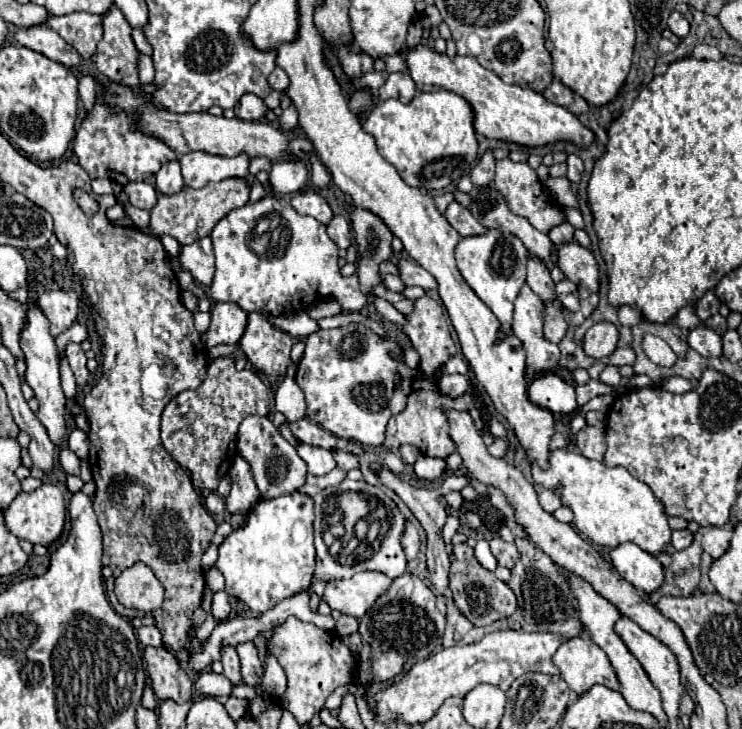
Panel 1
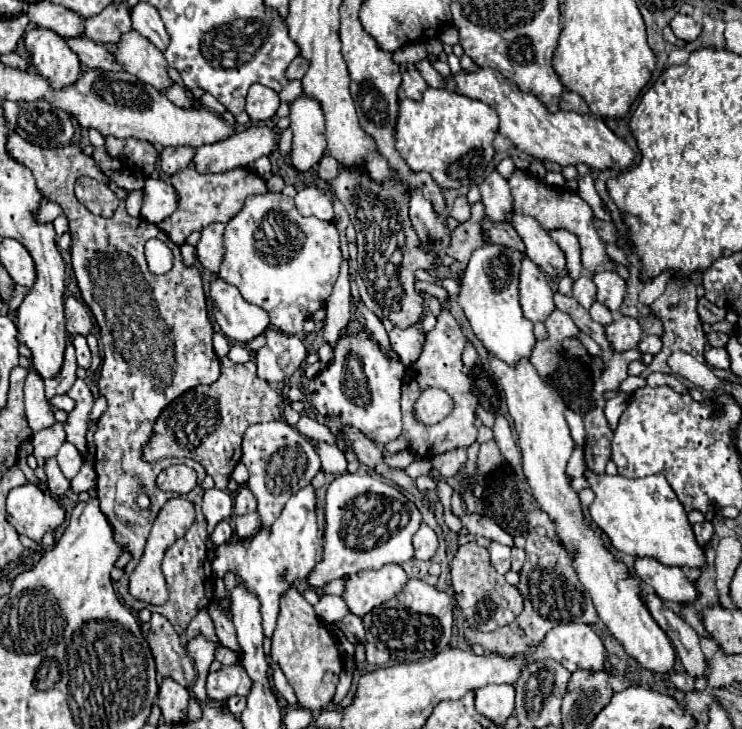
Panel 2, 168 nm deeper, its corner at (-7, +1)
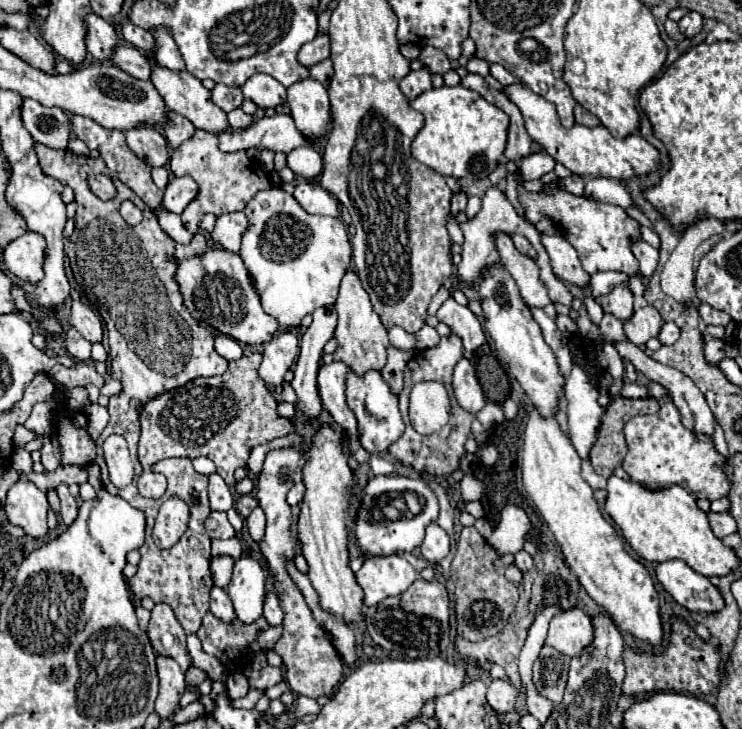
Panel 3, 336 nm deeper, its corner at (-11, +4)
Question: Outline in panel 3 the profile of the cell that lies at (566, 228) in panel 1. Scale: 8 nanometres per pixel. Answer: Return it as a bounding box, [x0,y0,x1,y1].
[582,297,604,326]

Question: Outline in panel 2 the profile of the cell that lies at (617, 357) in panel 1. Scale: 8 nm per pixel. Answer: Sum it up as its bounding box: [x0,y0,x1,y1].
[638,337,662,355]

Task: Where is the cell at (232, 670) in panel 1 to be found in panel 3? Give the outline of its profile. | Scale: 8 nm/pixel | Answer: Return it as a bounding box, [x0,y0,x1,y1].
[210,586,236,622]

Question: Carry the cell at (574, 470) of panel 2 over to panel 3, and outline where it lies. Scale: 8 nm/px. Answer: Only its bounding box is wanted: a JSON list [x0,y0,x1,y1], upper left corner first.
[566,364,602,458]

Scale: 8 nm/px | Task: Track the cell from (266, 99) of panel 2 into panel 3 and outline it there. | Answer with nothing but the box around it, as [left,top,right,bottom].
[242,74,286,108]

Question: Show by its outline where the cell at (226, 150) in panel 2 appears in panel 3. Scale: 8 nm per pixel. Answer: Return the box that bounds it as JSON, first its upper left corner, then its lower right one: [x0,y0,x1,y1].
[220,114,310,152]

